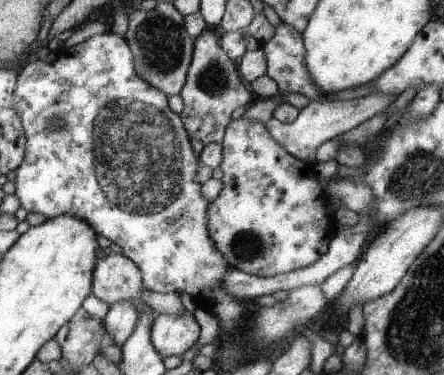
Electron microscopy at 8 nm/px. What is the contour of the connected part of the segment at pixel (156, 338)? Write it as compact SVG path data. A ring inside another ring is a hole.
M187 304L186 308L188 310L182 314L181 312L179 314L158 314L153 320L153 324L151 324L149 337L161 359L165 358L165 356L180 356L197 342L200 328L193 316L192 306Z

